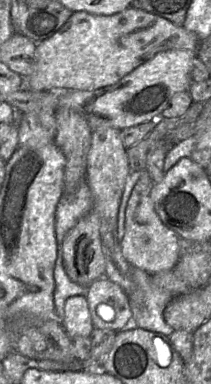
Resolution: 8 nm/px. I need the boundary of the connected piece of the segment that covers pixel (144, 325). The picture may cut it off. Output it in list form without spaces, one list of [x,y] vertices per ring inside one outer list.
[[[133,267],[133,280],[144,293],[142,305],[133,305],[131,326],[170,337],[174,329],[165,321],[164,310],[174,296],[166,289],[158,287],[147,272]]]

